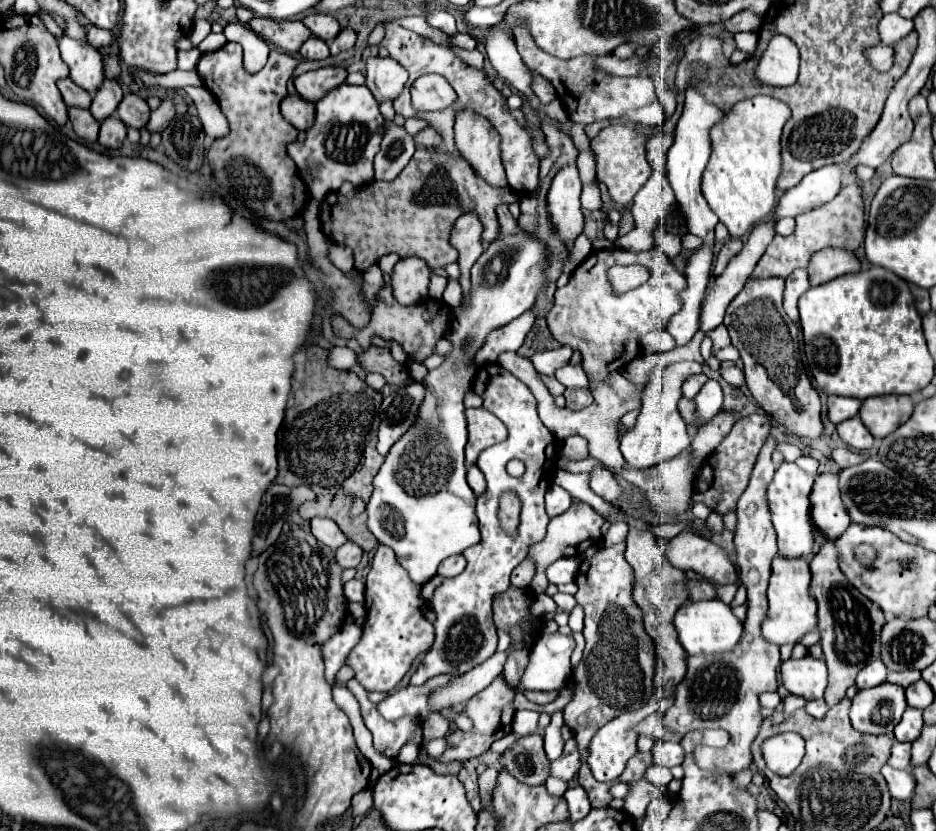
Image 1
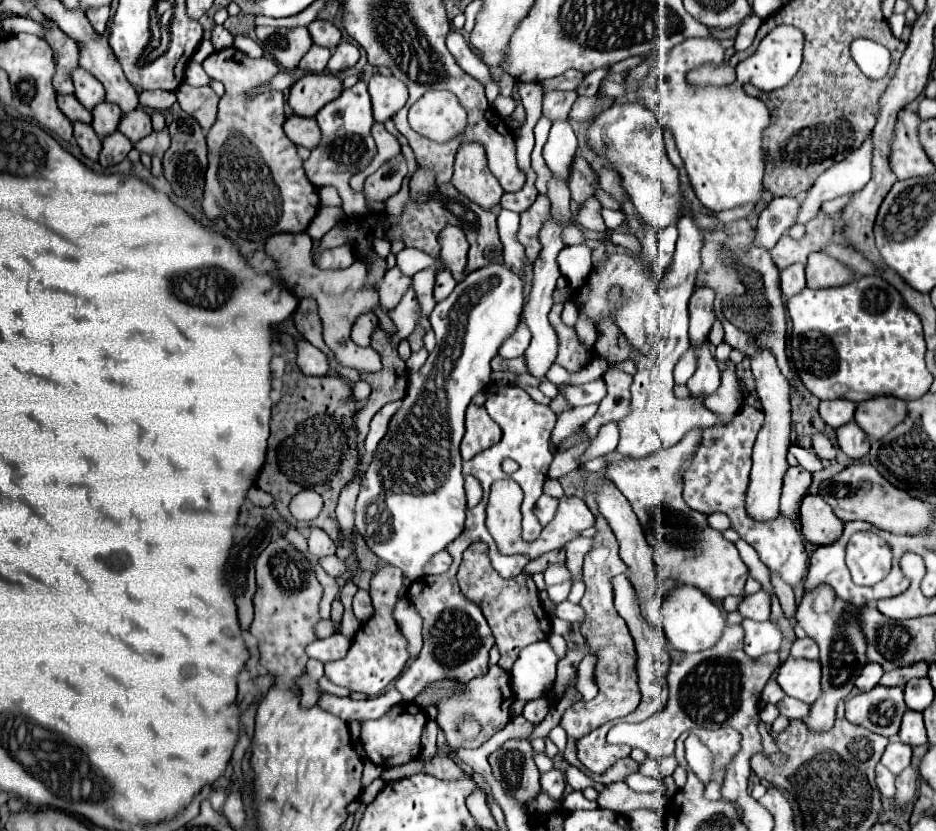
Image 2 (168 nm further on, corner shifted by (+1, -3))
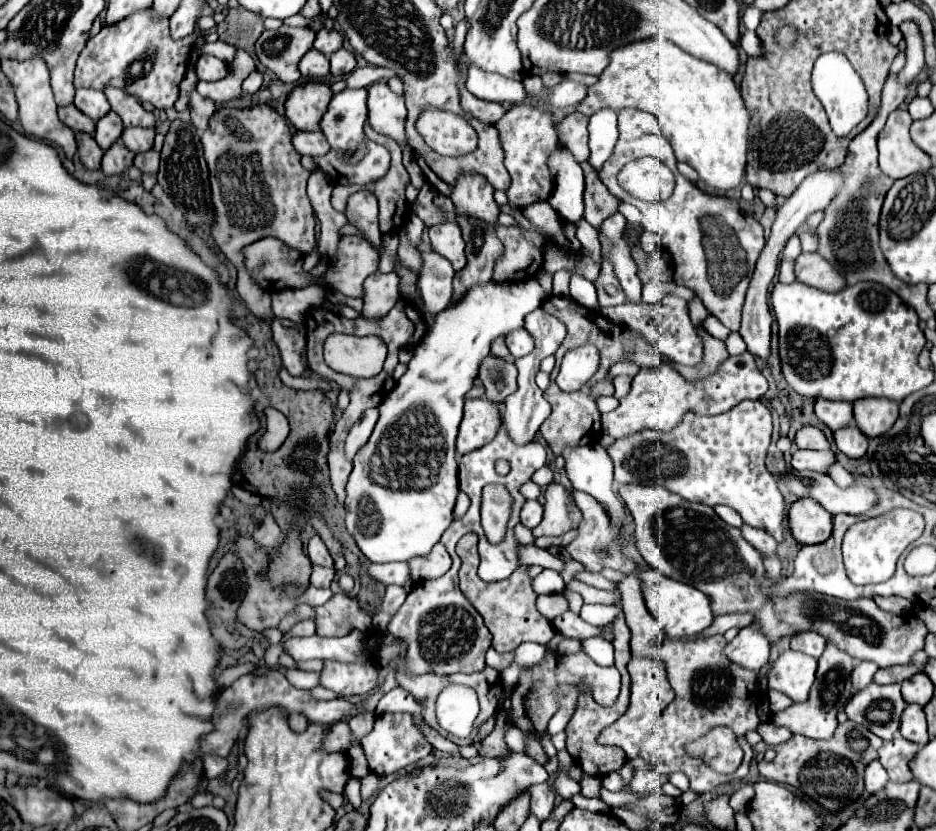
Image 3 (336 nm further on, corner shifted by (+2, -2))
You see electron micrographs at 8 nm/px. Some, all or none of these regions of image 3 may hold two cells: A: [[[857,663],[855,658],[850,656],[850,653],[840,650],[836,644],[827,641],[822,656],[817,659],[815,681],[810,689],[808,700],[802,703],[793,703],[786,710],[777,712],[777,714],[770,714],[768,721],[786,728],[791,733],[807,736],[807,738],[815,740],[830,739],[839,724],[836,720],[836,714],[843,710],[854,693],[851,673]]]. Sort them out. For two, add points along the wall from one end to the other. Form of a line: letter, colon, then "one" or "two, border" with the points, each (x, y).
A: one

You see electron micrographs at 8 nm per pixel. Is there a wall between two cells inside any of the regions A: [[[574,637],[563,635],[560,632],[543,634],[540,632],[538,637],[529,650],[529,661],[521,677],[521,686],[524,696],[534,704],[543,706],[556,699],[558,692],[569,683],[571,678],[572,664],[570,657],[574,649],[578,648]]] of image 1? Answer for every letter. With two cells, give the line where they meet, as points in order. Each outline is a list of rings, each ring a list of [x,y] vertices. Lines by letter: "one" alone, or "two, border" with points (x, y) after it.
A: two, border (525, 689), (556, 689), (558, 691)

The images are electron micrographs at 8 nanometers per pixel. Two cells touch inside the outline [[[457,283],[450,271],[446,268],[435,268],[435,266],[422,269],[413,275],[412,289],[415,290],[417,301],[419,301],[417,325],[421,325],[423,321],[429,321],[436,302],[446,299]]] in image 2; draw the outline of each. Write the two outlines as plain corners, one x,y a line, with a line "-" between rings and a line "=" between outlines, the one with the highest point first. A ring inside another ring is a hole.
430,266
418,271
412,277
412,289
415,291
417,301
419,301
419,321
417,325
421,325
423,321
429,321
429,317
436,305
433,298
433,289
435,285
435,277
438,268
=
438,268
433,289
433,298
435,301
439,302
446,299
453,292
457,283
450,271
446,268

